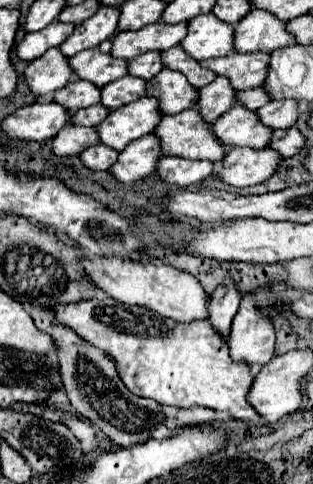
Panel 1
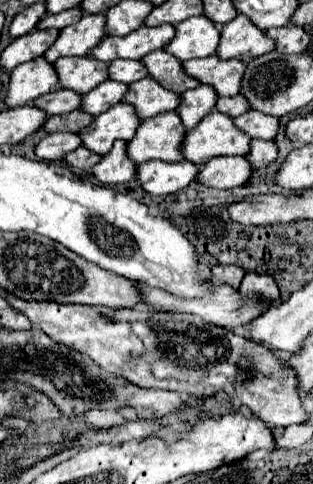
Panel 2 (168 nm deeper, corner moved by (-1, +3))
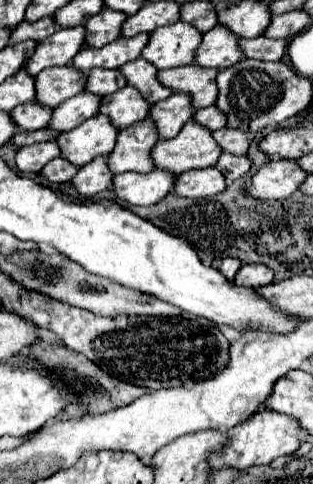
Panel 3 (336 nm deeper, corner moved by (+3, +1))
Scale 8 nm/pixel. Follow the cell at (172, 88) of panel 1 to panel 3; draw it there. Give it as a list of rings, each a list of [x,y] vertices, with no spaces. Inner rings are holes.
[[[126,85],[120,91],[104,97],[100,103],[100,113],[108,115],[118,129],[146,119],[150,115],[150,109],[152,105],[132,85]]]

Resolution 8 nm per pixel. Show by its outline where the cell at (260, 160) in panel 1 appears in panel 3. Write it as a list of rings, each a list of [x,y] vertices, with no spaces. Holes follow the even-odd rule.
[[[216,167],[194,169],[178,175],[174,183],[174,193],[190,199],[202,199],[216,195],[226,189],[226,179]]]

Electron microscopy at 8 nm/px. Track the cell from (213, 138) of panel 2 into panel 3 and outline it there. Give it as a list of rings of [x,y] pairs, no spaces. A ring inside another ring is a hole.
[[[188,121],[174,139],[160,139],[152,149],[158,169],[180,175],[190,169],[212,167],[222,155],[220,145],[212,139],[212,131],[200,123]]]

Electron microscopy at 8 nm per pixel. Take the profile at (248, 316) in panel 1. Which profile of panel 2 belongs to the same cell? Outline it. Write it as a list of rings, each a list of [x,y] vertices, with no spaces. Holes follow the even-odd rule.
[[[248,271],[242,279],[240,291],[242,293],[260,293],[262,297],[268,297],[268,299],[280,303],[280,291],[278,291],[276,281],[270,275],[264,275],[264,273]]]

